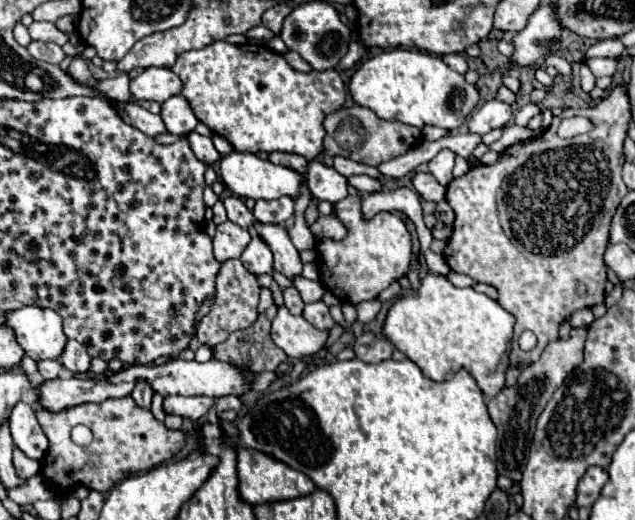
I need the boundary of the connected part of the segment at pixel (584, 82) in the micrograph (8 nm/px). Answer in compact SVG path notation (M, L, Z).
M581 63L579 73L581 73L581 89L583 89L585 93L587 93L587 91L591 91L591 89L595 87L595 77L593 77L591 69L589 69L585 63Z

